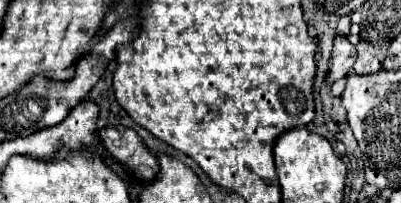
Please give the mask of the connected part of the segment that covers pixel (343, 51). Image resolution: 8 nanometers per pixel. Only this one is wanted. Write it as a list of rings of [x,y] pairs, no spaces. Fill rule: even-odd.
[[[336,38],[332,48],[332,58],[330,58],[330,68],[324,82],[334,84],[336,80],[344,78],[346,72],[352,70],[354,60],[356,60],[356,48],[348,42],[348,38]]]

